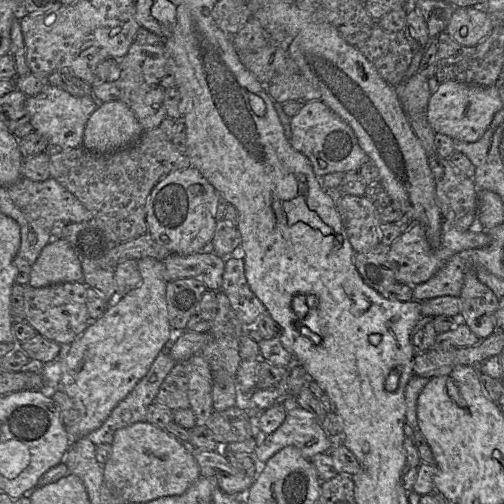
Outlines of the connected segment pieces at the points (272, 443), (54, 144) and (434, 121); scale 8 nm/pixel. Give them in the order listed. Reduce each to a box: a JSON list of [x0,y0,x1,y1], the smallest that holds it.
[[253,400,332,463],[24,84,98,149],[426,80,502,142]]

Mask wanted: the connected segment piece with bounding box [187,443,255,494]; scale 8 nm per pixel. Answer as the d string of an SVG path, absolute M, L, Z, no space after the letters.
M190 443L187 448L192 450L199 466L200 476L214 478L223 492L239 493L248 490L252 485L255 478L233 467L224 455L216 451L193 449Z

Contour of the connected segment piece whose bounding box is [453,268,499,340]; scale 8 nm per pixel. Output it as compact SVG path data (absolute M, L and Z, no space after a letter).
M468 268L464 274L459 299L460 312L453 318L459 318L479 340L496 331L495 312L499 299L478 279L474 268Z

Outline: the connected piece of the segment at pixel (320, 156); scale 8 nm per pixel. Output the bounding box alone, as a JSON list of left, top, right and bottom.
[290,101,367,177]

